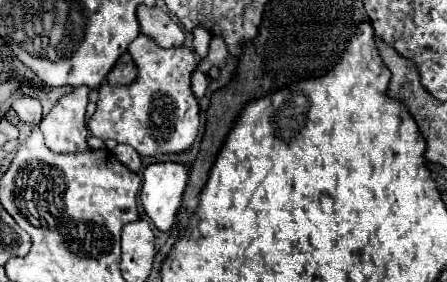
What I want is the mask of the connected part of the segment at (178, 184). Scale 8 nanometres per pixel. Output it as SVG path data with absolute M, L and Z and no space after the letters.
M153 163L145 169L141 205L159 231L169 231L175 223L187 177L187 167L179 163Z

